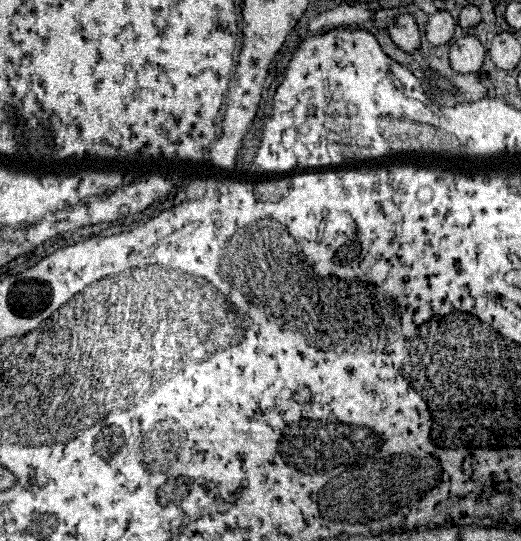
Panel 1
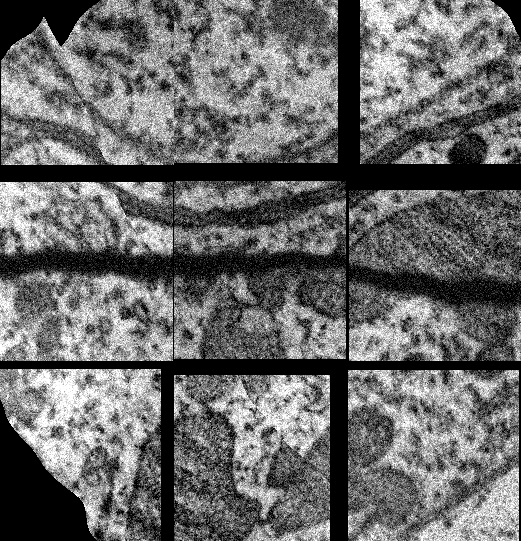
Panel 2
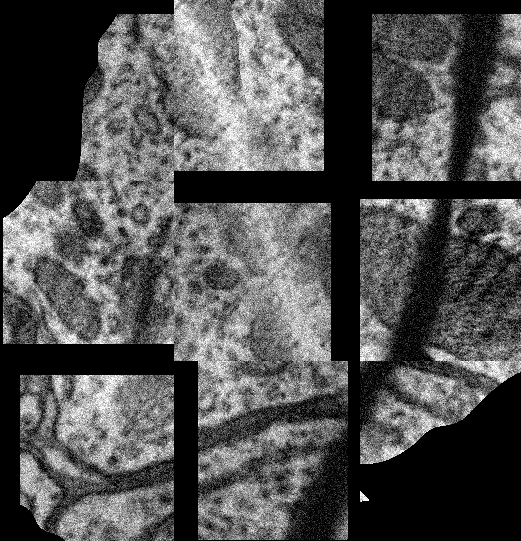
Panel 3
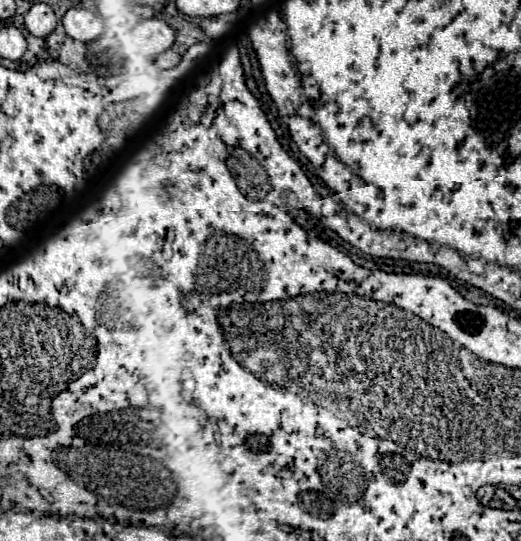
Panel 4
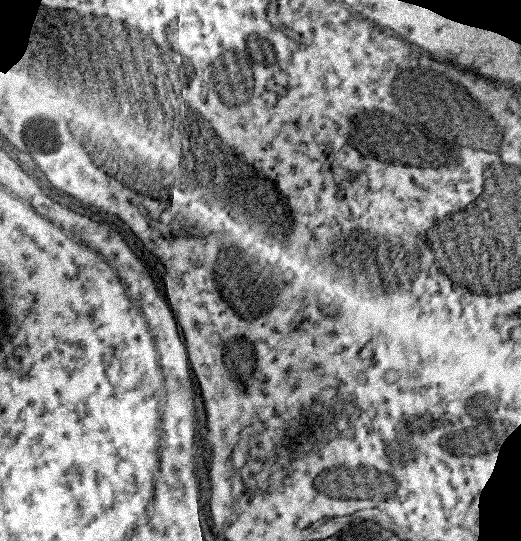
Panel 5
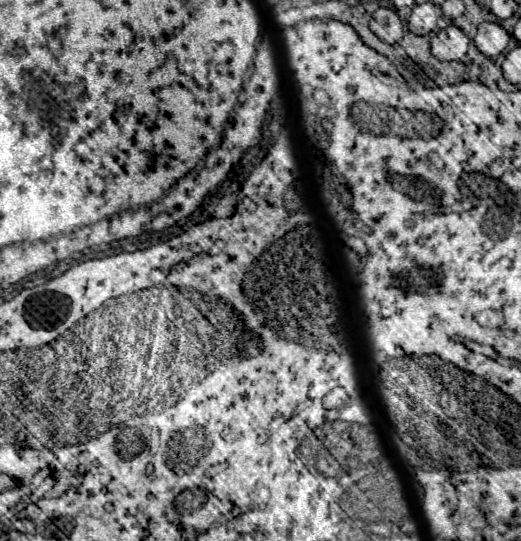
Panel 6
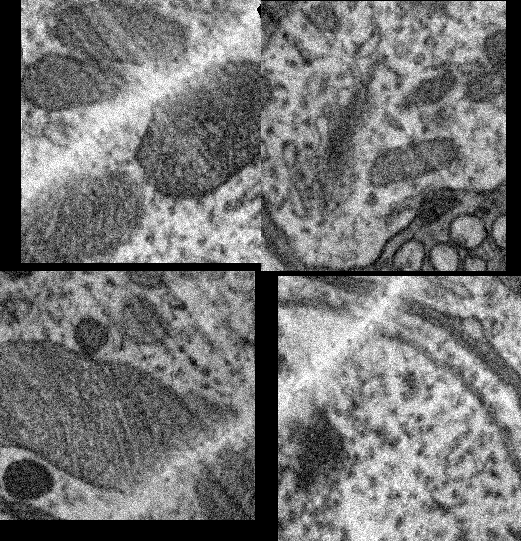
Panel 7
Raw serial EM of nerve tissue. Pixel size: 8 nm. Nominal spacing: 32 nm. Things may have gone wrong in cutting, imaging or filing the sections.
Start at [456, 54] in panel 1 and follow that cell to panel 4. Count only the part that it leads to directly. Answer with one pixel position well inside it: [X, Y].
[81, 25]

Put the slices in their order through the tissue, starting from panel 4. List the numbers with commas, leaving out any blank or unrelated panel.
4, 2, 5, 3, 1, 7, 6

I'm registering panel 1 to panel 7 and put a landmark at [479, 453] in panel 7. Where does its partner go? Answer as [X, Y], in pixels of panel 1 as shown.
[188, 119]

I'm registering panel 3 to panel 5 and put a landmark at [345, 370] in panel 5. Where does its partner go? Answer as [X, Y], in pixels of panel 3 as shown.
[172, 253]

